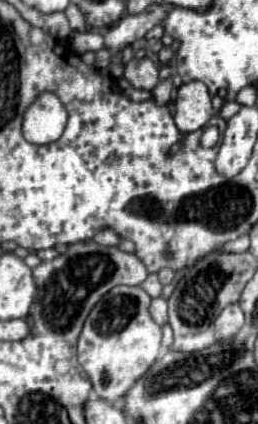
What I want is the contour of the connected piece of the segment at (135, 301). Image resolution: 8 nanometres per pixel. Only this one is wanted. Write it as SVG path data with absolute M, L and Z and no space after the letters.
M116 286L86 318L78 340L78 362L90 376L94 392L104 400L122 398L160 354L162 328L148 312L150 300L140 286Z

